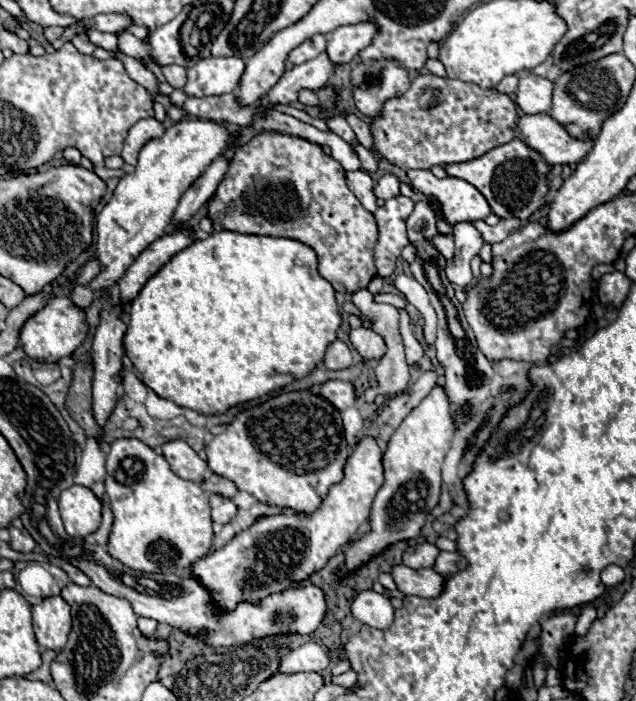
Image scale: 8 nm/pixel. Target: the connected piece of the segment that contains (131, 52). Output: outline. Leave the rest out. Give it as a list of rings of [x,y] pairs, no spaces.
[[[132,32],[118,34],[118,52],[138,60],[138,38]]]

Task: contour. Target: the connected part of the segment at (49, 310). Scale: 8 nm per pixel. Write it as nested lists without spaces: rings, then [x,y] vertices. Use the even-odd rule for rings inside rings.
[[[54,296],[40,312],[36,312],[32,318],[26,320],[20,332],[20,344],[24,352],[38,362],[58,362],[64,356],[72,356],[76,348],[82,346],[82,342],[88,336],[88,320],[86,312],[78,308],[70,296]]]

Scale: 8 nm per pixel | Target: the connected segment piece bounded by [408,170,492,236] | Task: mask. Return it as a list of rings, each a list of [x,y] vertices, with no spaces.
[[[410,170],[408,172],[408,178],[410,178],[410,184],[422,192],[424,196],[432,198],[432,200],[438,200],[440,202],[440,212],[442,216],[436,216],[436,228],[440,234],[446,234],[446,236],[452,236],[454,234],[454,226],[460,224],[460,222],[474,222],[474,220],[484,220],[492,210],[486,202],[486,198],[468,182],[464,180],[458,180],[458,178],[436,178],[432,172],[422,172],[422,170]]]

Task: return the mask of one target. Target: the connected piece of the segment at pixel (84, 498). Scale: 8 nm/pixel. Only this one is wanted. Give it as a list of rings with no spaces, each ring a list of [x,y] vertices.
[[[70,486],[60,494],[60,514],[64,528],[70,536],[86,538],[100,526],[102,504],[96,494],[86,486]]]

